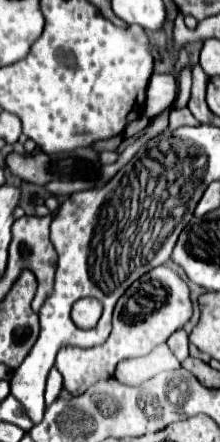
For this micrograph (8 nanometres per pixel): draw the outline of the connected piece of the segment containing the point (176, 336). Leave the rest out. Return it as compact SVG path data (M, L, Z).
M179 329L177 333L173 333L173 337L169 337L167 345L171 347L171 351L175 353L175 357L177 357L179 361L183 361L185 357L189 357L189 351L187 351L189 341L187 341L187 333L185 333L183 329Z

